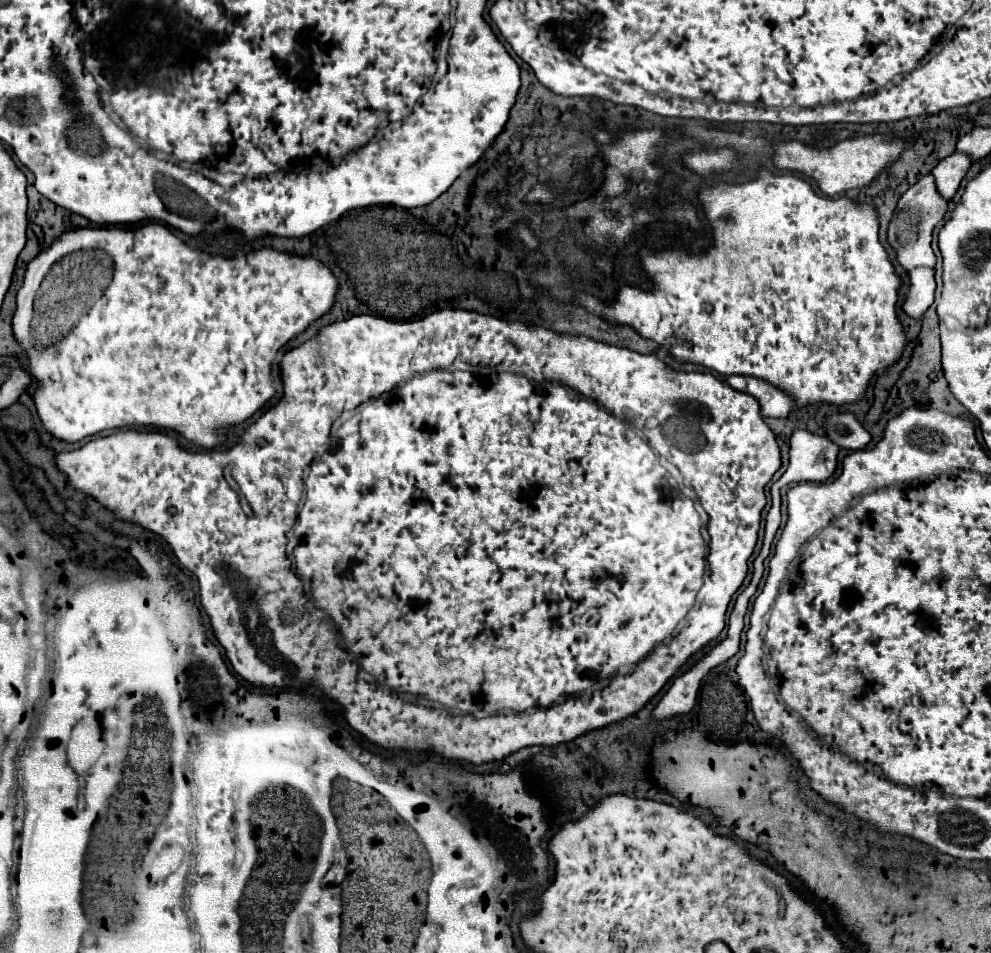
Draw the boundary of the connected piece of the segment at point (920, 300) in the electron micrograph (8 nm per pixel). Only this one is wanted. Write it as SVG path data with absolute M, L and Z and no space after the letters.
M913 268L909 272L909 280L911 280L911 286L909 286L903 310L913 318L921 318L925 310L933 304L935 270L933 268Z

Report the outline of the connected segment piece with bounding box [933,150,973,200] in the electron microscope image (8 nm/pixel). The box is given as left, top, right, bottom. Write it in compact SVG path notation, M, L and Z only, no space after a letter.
M953 152L951 156L943 158L935 168L933 168L933 176L937 182L937 190L939 194L943 194L943 198L947 196L953 198L953 194L957 192L961 180L965 178L967 170L971 168L971 156L967 156L965 152Z

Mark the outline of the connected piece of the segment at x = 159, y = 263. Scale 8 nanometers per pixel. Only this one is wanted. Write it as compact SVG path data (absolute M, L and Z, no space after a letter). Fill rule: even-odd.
M155 222L133 230L104 226L79 228L79 230L71 230L71 232L61 234L45 252L41 252L35 260L29 262L23 286L17 294L17 312L12 318L12 330L15 338L27 350L31 376L39 382L39 388L35 392L37 414L39 414L43 426L55 438L65 440L65 442L79 442L87 436L93 436L93 434L97 434L101 430L109 430L109 428L135 426L135 424L137 426L151 426L153 424L153 428L177 430L187 440L197 442L203 448L213 448L225 440L225 430L229 426L241 424L247 418L251 418L275 394L273 380L271 380L271 362L275 360L277 350L287 340L301 334L313 320L317 320L319 316L329 312L329 308L335 302L335 292L337 292L337 278L331 274L331 270L325 264L321 264L313 256L303 256L303 258L289 256L283 252L275 252L273 248L261 248L261 250L253 250L247 254L241 250L241 252L237 252L237 256L229 256L229 258L205 254L205 252L199 252L199 250L183 244L171 230L167 230L165 226L161 226L161 223Z

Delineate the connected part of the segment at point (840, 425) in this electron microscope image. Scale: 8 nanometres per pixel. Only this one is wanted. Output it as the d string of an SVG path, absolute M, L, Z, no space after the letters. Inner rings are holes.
M849 412L829 416L825 422L825 430L835 444L847 450L863 450L871 442L871 434Z

